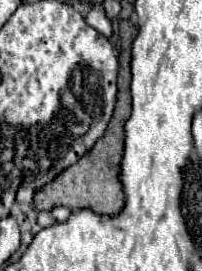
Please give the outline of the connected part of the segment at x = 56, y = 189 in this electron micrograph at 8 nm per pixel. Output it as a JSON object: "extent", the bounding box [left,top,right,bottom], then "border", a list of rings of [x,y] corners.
{"extent":[34,20,138,216],"border":[[[122,20],[120,22],[120,70],[118,70],[118,100],[116,100],[116,110],[112,116],[112,122],[108,124],[108,130],[102,138],[102,144],[96,142],[96,146],[84,156],[80,158],[80,162],[76,162],[76,166],[70,166],[68,170],[64,170],[64,174],[60,174],[60,178],[56,178],[54,182],[50,182],[48,186],[44,186],[36,196],[34,196],[34,208],[36,210],[52,210],[58,206],[66,206],[70,210],[92,210],[96,214],[104,214],[104,216],[116,216],[122,212],[124,204],[126,204],[126,194],[120,182],[120,162],[124,156],[124,124],[130,118],[132,112],[132,96],[130,96],[130,80],[132,80],[132,72],[130,72],[130,62],[132,62],[132,42],[138,36],[138,26],[132,20]]]}

